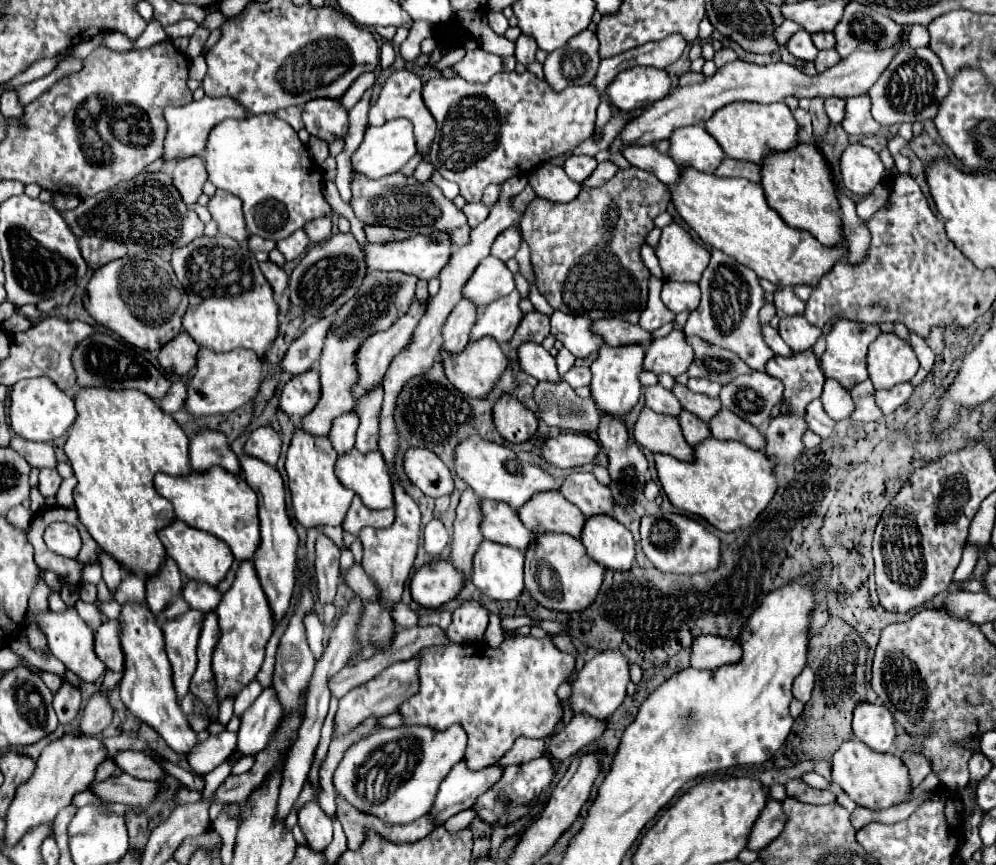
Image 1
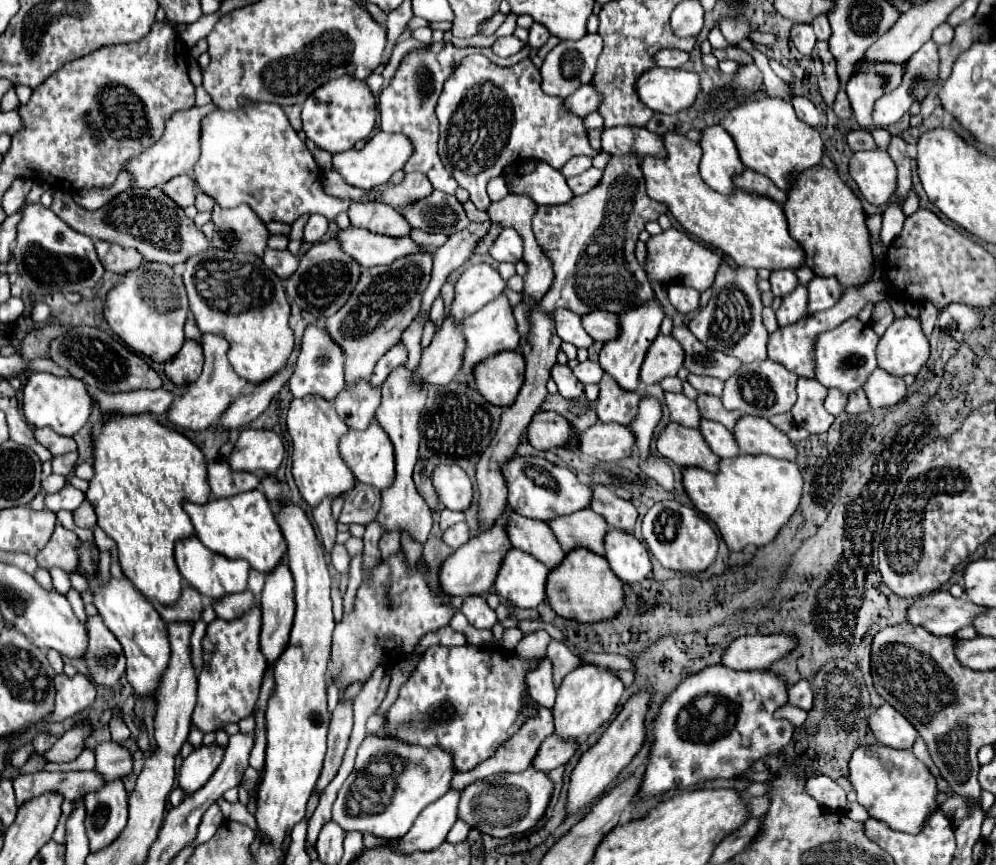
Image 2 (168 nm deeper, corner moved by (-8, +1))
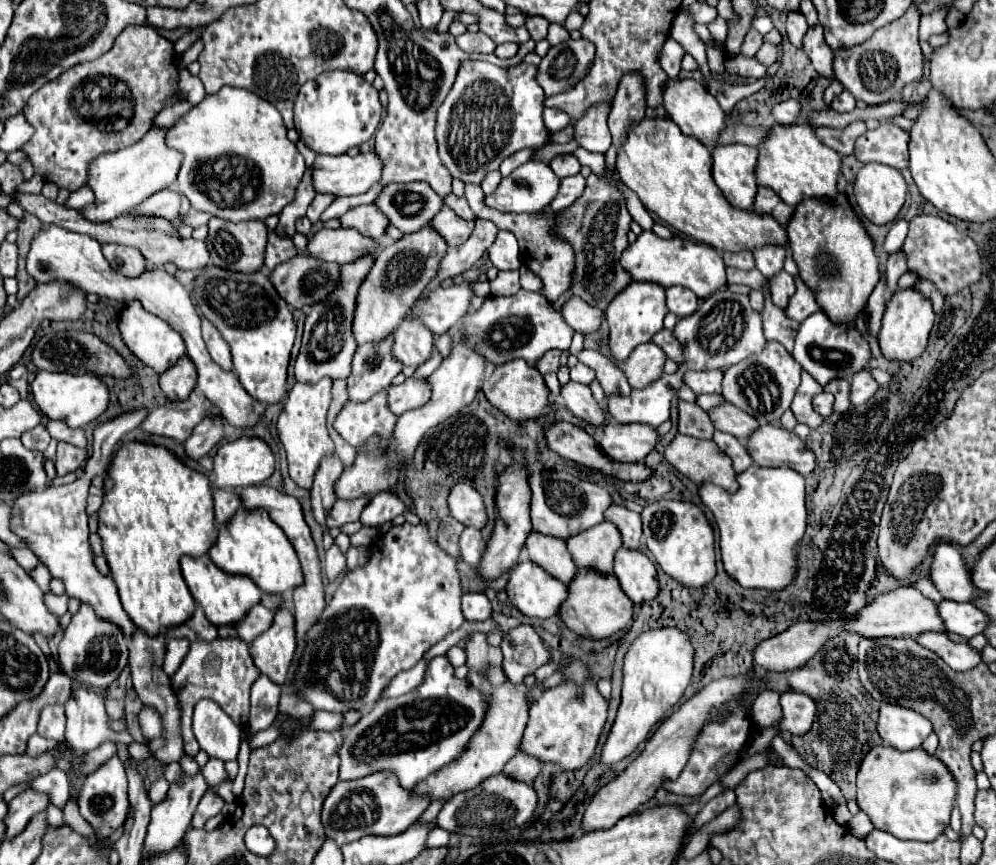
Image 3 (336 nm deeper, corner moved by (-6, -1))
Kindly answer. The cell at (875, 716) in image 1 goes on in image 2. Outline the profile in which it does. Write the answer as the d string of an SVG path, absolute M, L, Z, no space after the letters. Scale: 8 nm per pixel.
M889 703L881 705L871 717L869 727L879 743L893 749L911 749L919 733L899 711L895 711Z

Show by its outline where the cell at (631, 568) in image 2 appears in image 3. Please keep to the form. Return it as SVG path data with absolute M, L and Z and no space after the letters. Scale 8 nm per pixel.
M621 547L615 553L615 575L621 589L633 603L645 603L657 593L657 569L655 563L641 551Z

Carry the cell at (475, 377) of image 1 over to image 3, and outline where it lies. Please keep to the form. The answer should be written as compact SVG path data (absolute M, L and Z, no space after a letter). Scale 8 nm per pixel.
M513 359L505 365L497 365L491 373L489 379L485 379L483 383L483 393L487 397L487 401L497 407L499 411L503 411L509 419L513 421L527 421L527 419L535 419L539 415L545 415L551 407L549 407L549 401L547 401L547 395L549 395L549 389L545 387L543 383L543 377L541 373L527 365L523 359Z

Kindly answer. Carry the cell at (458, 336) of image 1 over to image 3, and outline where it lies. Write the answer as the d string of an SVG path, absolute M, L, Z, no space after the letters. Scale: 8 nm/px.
M409 377L405 379L405 383L397 385L397 387L389 387L389 409L399 417L409 409L417 409L421 405L425 405L431 397L431 387L427 379L417 379L417 377Z

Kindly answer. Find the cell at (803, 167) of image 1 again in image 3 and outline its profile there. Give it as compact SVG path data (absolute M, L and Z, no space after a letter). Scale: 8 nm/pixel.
M803 199L787 223L787 235L799 277L815 293L817 303L831 321L851 323L879 281L879 259L873 251L873 241L855 211L841 207L837 201Z

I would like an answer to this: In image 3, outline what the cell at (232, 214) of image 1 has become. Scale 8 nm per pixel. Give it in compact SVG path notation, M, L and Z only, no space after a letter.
M211 217L209 221L209 235L207 235L207 249L211 255L211 261L217 267L223 269L233 269L233 271L257 271L263 267L263 251L267 245L267 235L269 229L265 221L225 221Z

